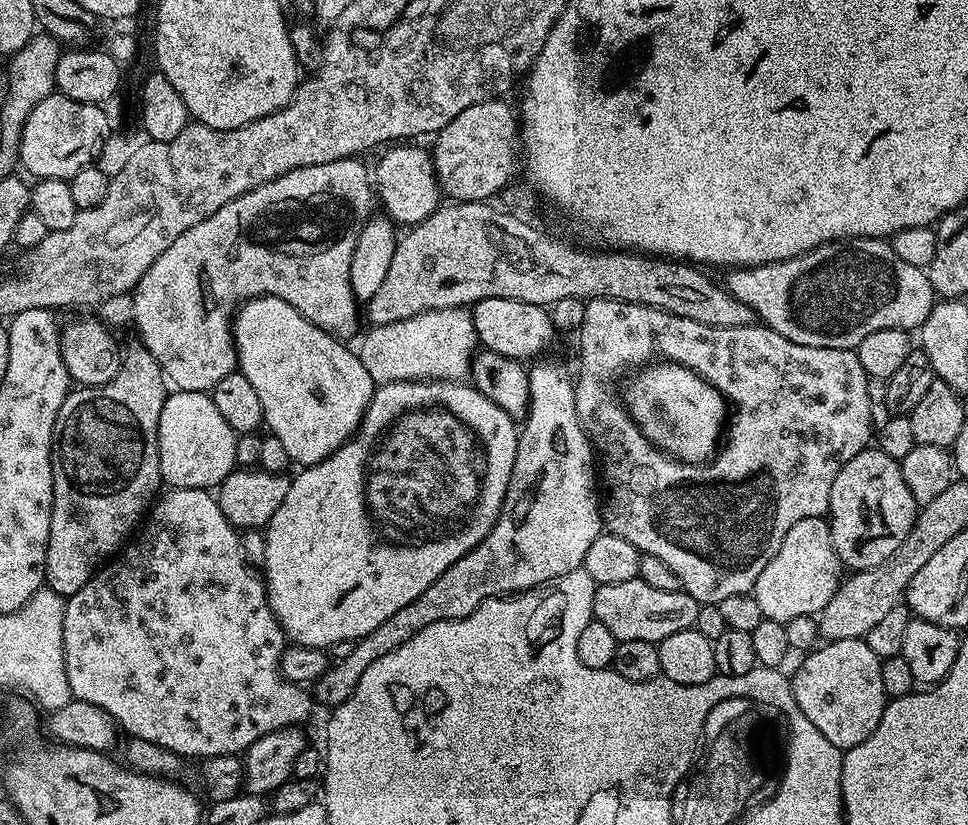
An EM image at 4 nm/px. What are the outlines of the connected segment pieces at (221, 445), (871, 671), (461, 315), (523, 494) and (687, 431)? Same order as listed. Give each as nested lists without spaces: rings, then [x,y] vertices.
[[[173,391],[165,395],[162,414],[158,418],[158,446],[160,447],[160,478],[169,489],[215,489],[237,467],[236,438],[238,433],[229,426],[226,418],[218,414],[211,395],[206,392]]]
[[[867,639],[830,640],[811,649],[801,660],[804,661],[797,666],[796,673],[791,673],[790,679],[792,693],[802,714],[806,714],[806,718],[814,722],[814,726],[818,726],[818,734],[822,734],[822,738],[829,740],[836,748],[847,750],[858,746],[858,742],[866,742],[866,738],[874,734],[886,703],[882,686],[881,658],[874,654],[874,650],[870,650]]]
[[[468,308],[426,310],[402,322],[377,324],[367,330],[358,355],[377,385],[393,384],[396,380],[463,381],[471,373],[478,341]]]
[[[537,359],[533,363],[536,365],[528,368],[528,415],[519,429],[514,474],[510,474],[510,486],[506,490],[504,505],[490,534],[486,534],[484,541],[464,553],[462,558],[458,558],[458,562],[454,562],[454,566],[450,566],[446,574],[426,586],[426,590],[422,590],[422,594],[414,602],[410,602],[410,606],[402,606],[402,610],[397,610],[392,617],[386,618],[386,622],[382,622],[378,630],[355,641],[354,646],[347,649],[349,652],[345,654],[344,660],[337,664],[336,661],[329,663],[314,685],[314,700],[317,705],[325,704],[325,709],[331,710],[349,700],[354,694],[354,686],[358,686],[358,678],[366,674],[368,667],[378,662],[382,654],[398,650],[402,642],[410,642],[410,638],[414,638],[418,630],[426,630],[426,626],[434,622],[461,620],[489,598],[508,598],[513,594],[527,592],[529,588],[538,588],[560,576],[577,571],[583,565],[586,550],[590,550],[594,538],[602,535],[602,496],[598,491],[598,464],[594,459],[592,444],[580,425],[573,377],[568,377],[568,372],[562,365],[548,359]]]
[[[653,362],[637,371],[622,400],[642,434],[673,460],[702,464],[716,455],[726,432],[730,408],[722,393],[685,364]]]

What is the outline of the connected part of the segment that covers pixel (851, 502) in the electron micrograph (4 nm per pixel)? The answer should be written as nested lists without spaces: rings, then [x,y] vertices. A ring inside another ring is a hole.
[[[879,447],[863,448],[854,458],[850,458],[850,462],[846,462],[846,466],[842,466],[842,470],[838,470],[838,478],[834,478],[834,486],[830,490],[828,516],[832,525],[832,541],[840,555],[841,565],[848,570],[859,570],[886,562],[886,558],[890,558],[890,554],[906,542],[906,534],[910,534],[917,511],[916,499],[902,478],[899,460],[890,458]]]

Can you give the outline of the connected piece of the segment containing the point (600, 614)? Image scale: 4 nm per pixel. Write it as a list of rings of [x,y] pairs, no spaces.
[[[637,578],[630,582],[596,585],[592,615],[602,622],[602,626],[606,626],[606,630],[610,630],[610,634],[614,634],[618,642],[629,640],[659,645],[660,641],[670,638],[670,634],[693,627],[700,605],[689,592],[654,590],[654,586]]]

